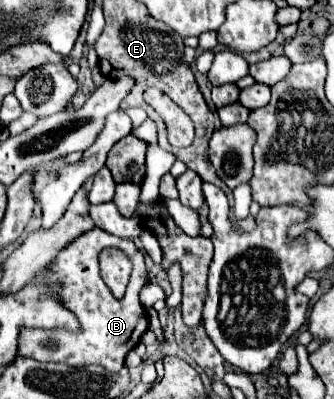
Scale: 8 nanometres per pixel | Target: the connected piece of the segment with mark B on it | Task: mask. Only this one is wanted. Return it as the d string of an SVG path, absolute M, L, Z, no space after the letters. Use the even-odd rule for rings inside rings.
M93 228L87 234L81 234L81 238L75 238L75 242L67 244L63 252L57 254L55 262L51 266L43 268L33 278L33 284L57 284L55 292L59 300L79 318L79 332L65 332L65 330L35 330L35 328L25 328L19 332L19 354L25 358L35 358L39 362L63 362L71 366L87 366L87 364L99 364L111 372L117 372L125 364L125 356L131 348L137 346L141 340L143 332L149 326L147 312L139 302L139 290L147 282L147 270L143 262L143 252L133 244L133 240L125 238L115 238L107 234L101 228ZM107 246L117 246L123 250L131 262L133 262L133 274L131 274L131 288L127 288L125 296L121 300L115 300L101 280L99 274L99 252ZM45 340L57 342L55 350L47 350L43 344Z

